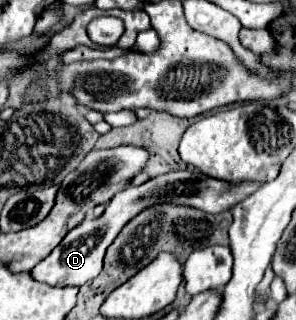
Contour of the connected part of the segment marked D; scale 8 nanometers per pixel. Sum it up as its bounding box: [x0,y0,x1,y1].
[33,170,261,286]

